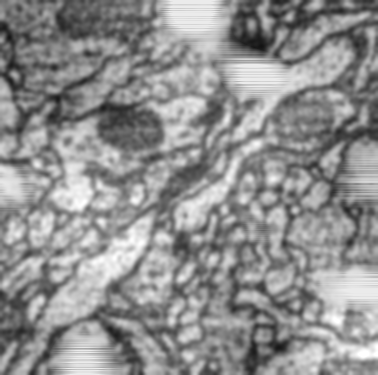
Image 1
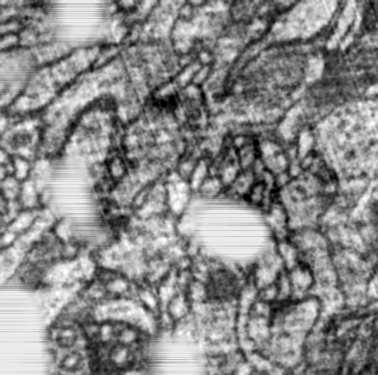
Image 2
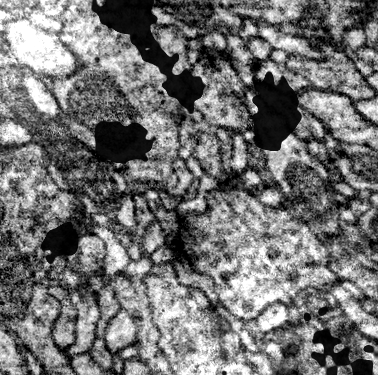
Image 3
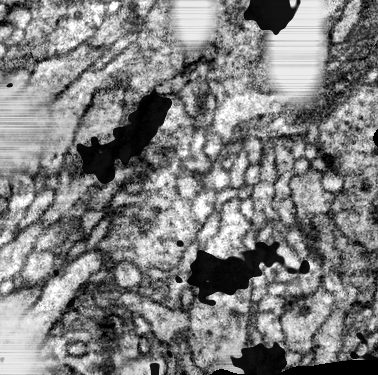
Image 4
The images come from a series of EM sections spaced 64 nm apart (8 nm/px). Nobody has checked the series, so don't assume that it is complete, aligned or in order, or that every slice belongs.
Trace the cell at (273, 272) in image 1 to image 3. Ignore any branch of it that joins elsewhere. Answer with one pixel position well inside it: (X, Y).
(121, 331)

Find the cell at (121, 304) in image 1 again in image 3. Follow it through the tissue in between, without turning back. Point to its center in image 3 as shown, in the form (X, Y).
(275, 316)

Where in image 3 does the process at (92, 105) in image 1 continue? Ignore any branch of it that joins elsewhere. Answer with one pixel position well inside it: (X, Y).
(346, 126)

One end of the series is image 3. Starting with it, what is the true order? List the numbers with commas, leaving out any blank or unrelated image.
3, 4, 2, 1

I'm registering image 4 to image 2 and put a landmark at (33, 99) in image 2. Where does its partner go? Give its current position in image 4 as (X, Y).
(41, 91)

